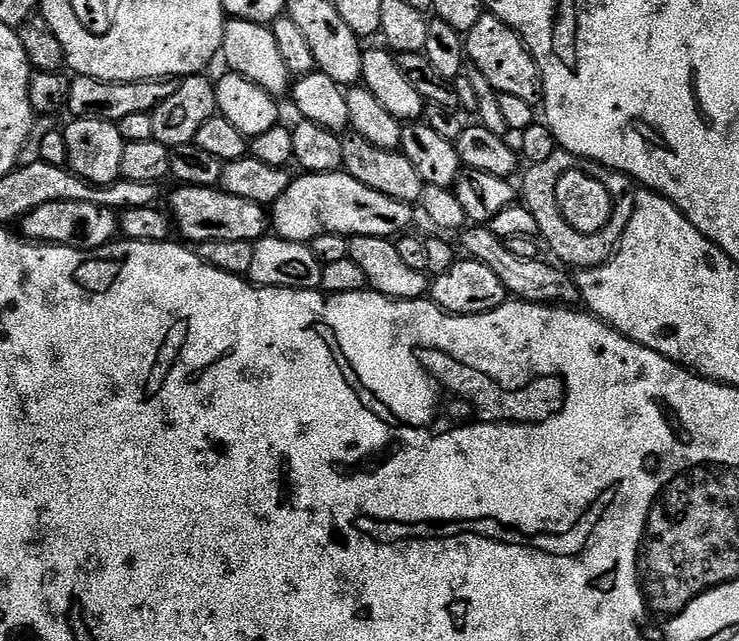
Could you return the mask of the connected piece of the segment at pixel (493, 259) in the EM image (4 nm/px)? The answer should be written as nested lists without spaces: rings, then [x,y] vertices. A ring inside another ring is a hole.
[[[467,227],[460,237],[462,237],[462,246],[467,251],[465,253],[471,259],[490,266],[494,274],[502,278],[502,286],[506,286],[508,293],[515,299],[523,300],[525,304],[551,304],[553,306],[572,306],[580,300],[580,291],[575,279],[563,267],[555,263],[547,264],[544,258],[518,258],[516,254],[510,252],[505,241],[494,235],[489,227]]]

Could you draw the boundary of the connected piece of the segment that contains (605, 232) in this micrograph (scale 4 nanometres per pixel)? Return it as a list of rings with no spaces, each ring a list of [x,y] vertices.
[[[557,150],[554,154],[550,154],[550,158],[546,158],[546,162],[538,162],[531,165],[527,169],[529,172],[524,176],[524,188],[522,184],[522,203],[525,208],[530,210],[530,214],[534,214],[534,222],[538,222],[539,239],[544,244],[545,242],[548,243],[549,250],[557,256],[555,259],[561,265],[567,266],[572,270],[596,268],[600,264],[606,263],[607,260],[612,259],[616,249],[620,246],[620,240],[624,237],[626,226],[636,209],[636,193],[638,191],[637,185],[631,176],[622,174],[613,168],[604,168],[601,164],[589,163],[586,168],[587,173],[608,187],[615,204],[611,223],[606,225],[601,232],[592,234],[579,233],[563,217],[562,210],[559,209],[556,201],[556,191],[558,190],[559,179],[567,171],[579,169],[581,164],[580,157],[563,150]]]

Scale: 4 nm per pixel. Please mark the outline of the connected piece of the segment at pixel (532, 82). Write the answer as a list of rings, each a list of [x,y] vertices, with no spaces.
[[[486,14],[464,36],[464,51],[471,67],[476,68],[490,82],[498,94],[514,94],[534,106],[541,103],[544,95],[544,79],[536,65],[536,59],[524,45],[524,40],[502,18]]]

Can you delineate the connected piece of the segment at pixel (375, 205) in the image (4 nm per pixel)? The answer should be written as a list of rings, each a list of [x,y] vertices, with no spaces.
[[[345,172],[297,175],[292,184],[270,205],[270,228],[283,240],[311,245],[314,238],[322,234],[342,234],[349,238],[356,236],[381,236],[396,238],[407,233],[412,224],[413,205],[386,198],[370,186],[362,186]]]

